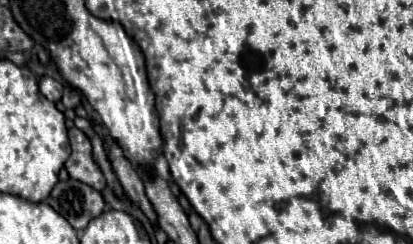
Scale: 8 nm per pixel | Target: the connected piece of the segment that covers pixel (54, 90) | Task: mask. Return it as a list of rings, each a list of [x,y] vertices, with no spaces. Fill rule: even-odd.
[[[42,78],[40,80],[40,92],[48,98],[48,100],[52,100],[52,102],[58,102],[60,98],[62,98],[62,82],[56,82],[54,78]]]

